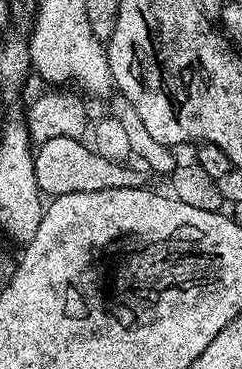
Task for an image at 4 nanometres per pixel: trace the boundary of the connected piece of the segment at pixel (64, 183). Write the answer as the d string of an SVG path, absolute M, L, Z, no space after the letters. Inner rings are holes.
M57 136L40 143L34 151L34 176L40 191L47 196L67 195L69 192L103 191L105 188L143 188L153 179L152 171L145 166L133 168L130 164L113 162L101 157L82 139Z

